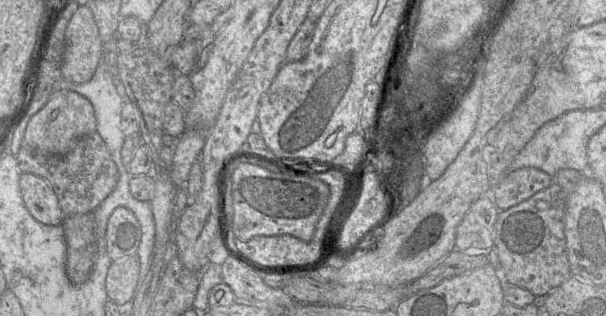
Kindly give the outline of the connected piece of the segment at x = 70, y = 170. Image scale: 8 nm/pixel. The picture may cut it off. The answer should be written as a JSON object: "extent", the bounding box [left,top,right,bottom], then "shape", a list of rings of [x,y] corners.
{"extent":[16,131,118,218],"shape":[[[95,131],[83,137],[67,155],[51,155],[21,146],[16,156],[19,171],[45,179],[58,197],[64,218],[93,212],[114,190],[118,181],[118,170],[101,136]]]}

